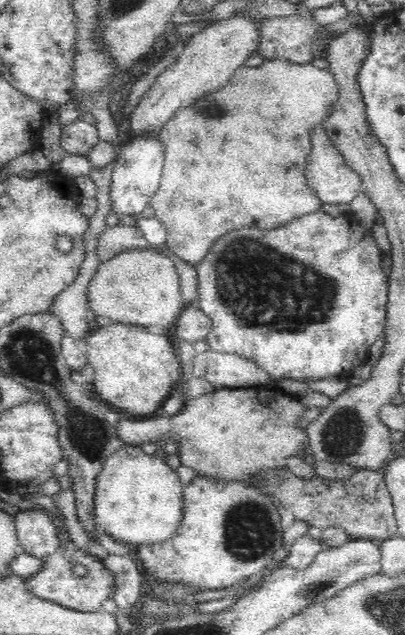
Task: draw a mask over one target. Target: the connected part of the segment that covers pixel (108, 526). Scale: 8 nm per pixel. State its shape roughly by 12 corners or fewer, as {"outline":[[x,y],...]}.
{"outline":[[114,450],[93,525],[131,547],[164,541],[183,487],[165,458]]}

